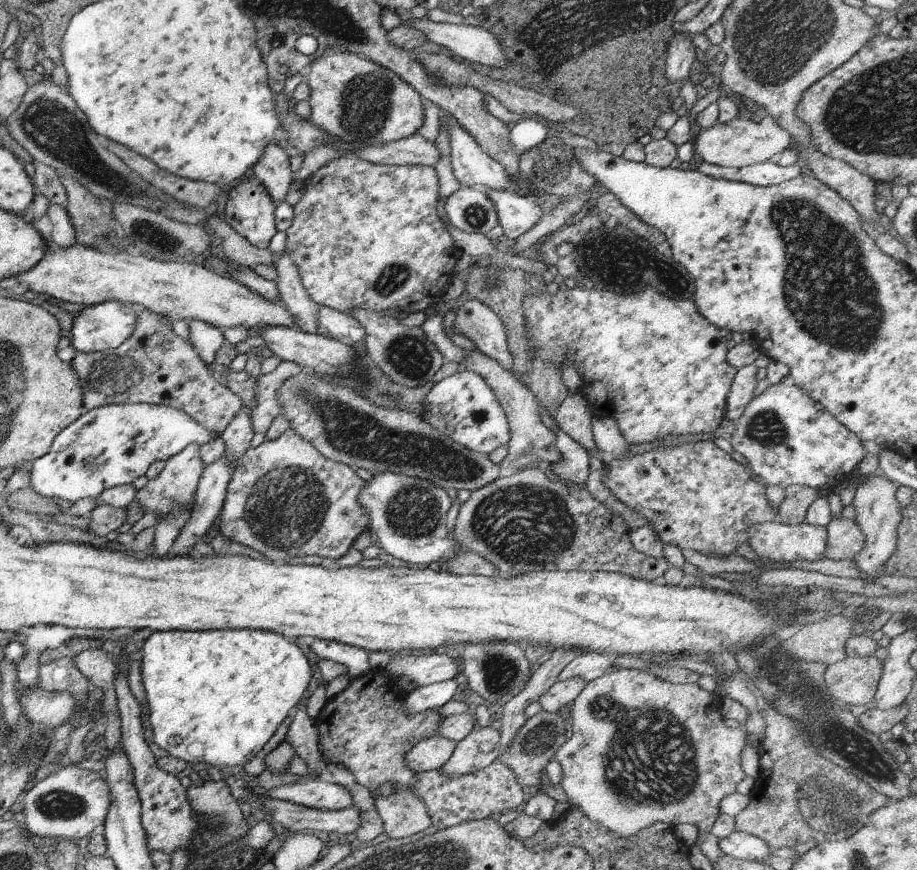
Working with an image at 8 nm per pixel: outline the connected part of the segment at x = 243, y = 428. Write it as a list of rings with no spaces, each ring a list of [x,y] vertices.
[[[249,409],[240,410],[219,437],[226,443],[225,454],[228,454],[228,458],[236,464],[246,454],[246,450],[250,447],[250,440],[254,438]]]

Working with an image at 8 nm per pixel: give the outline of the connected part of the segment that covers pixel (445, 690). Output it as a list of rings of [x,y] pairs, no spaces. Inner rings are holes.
[[[454,679],[421,686],[404,696],[404,708],[408,714],[441,708],[451,700],[457,688]]]

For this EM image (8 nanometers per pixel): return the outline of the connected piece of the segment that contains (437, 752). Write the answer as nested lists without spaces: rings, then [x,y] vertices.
[[[438,735],[424,738],[412,746],[412,750],[406,752],[404,762],[412,772],[428,772],[441,768],[450,756],[454,754],[456,748],[454,740],[440,737]]]

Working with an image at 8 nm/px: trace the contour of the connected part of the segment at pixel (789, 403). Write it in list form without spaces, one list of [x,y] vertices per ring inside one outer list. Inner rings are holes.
[[[789,380],[771,384],[753,398],[746,405],[736,425],[730,441],[733,450],[740,452],[748,460],[754,476],[758,476],[768,485],[776,484],[784,489],[792,485],[810,486],[817,491],[836,488],[856,472],[856,464],[868,453],[857,434],[838,422],[822,405],[812,400],[801,386]]]

